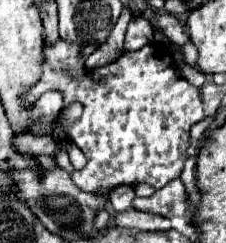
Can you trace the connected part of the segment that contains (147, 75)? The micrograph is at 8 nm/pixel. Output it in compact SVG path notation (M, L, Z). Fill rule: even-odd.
M146 44L136 52L124 52L116 62L104 68L86 70L84 76L78 78L74 78L68 72L68 68L54 70L44 62L42 78L38 78L32 90L28 90L22 96L22 106L24 108L34 106L36 100L48 90L58 90L64 98L64 106L70 106L74 102L80 102L84 106L82 116L66 128L66 138L74 142L88 158L88 164L82 170L72 172L74 184L84 192L96 192L98 188L112 190L122 184L132 186L140 182L148 182L154 188L166 186L170 180L182 174L186 150L190 146L190 128L204 118L200 90L188 84L184 78L180 80L170 50L160 48L156 44Z

